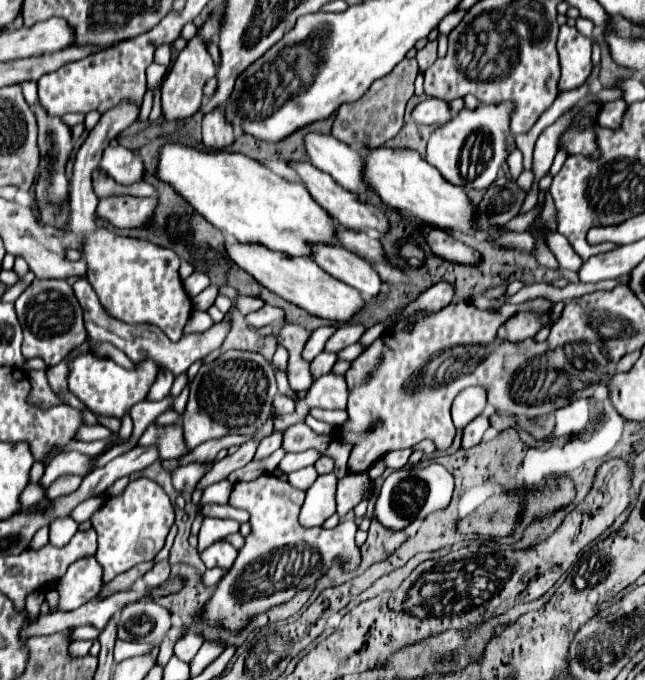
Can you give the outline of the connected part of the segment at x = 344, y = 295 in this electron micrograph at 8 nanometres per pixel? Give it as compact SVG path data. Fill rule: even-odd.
M226 242L226 250L228 250L230 260L236 266L240 266L242 270L246 270L248 274L252 274L262 286L266 286L280 298L304 308L306 312L310 312L318 318L324 318L324 320L330 320L336 324L344 324L364 310L364 298L360 296L360 292L356 292L356 288L336 280L334 276L328 276L328 272L324 272L314 260L290 258L290 256L272 252L258 244Z

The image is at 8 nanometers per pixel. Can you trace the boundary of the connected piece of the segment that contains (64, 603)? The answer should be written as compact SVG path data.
M96 556L78 560L58 582L60 610L74 610L96 598L102 588L102 570Z

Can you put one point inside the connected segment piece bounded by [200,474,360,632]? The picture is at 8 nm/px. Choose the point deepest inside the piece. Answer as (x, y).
(251, 587)

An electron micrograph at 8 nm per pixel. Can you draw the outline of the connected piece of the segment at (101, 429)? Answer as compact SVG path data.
M100 424L93 426L84 425L78 430L76 438L81 441L94 441L94 440L104 440L109 439L112 435L112 431L107 427Z

